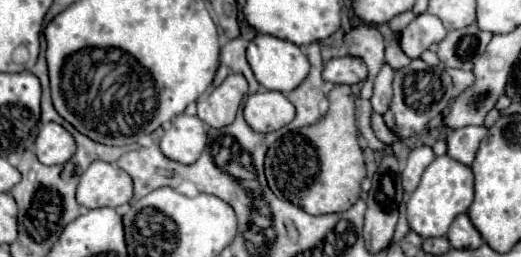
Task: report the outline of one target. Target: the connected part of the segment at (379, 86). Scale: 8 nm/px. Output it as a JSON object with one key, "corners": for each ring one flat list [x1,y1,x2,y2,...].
{"corners":[[384,63,378,77,374,79,374,93,372,93,372,109,376,113,384,113,392,101,392,77,394,77,394,69]]}

